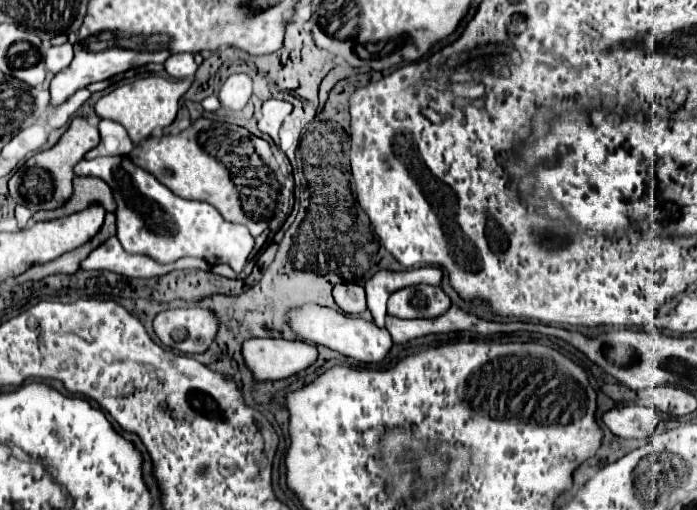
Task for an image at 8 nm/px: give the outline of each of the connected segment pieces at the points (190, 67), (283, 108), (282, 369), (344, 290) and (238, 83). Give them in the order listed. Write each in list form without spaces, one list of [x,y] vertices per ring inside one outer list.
[[[191,53],[171,55],[163,65],[165,65],[165,71],[171,77],[175,77],[175,79],[183,79],[183,77],[195,75],[195,71],[197,71],[197,63],[193,61],[193,55]]]
[[[269,99],[263,103],[261,109],[261,119],[258,122],[258,128],[267,133],[269,137],[279,144],[279,127],[283,119],[293,111],[291,103],[278,99]]]
[[[251,337],[243,341],[241,353],[245,359],[247,369],[251,371],[255,381],[275,381],[291,377],[303,369],[307,369],[317,359],[317,349],[305,341],[287,341],[287,339],[263,339],[263,337]]]
[[[337,283],[333,287],[335,303],[349,315],[359,315],[367,309],[365,305],[365,291],[355,283]]]
[[[237,73],[237,75],[231,75],[223,83],[223,87],[219,91],[219,101],[223,107],[227,107],[231,111],[239,111],[247,105],[247,101],[251,99],[251,93],[253,93],[251,77]]]

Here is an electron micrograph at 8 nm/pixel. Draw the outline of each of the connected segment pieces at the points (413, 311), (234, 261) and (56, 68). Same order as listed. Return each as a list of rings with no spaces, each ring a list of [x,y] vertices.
[[[419,283],[395,291],[389,297],[387,313],[401,319],[429,319],[443,315],[449,309],[449,305],[451,299],[445,295],[441,287]]]
[[[127,157],[81,159],[73,171],[79,177],[101,177],[113,189],[117,201],[117,239],[127,253],[147,255],[159,263],[199,257],[209,265],[227,263],[235,273],[243,271],[255,239],[245,225],[225,221],[209,203],[185,201],[173,195],[149,171],[135,167]]]
[[[65,43],[59,47],[49,47],[45,53],[45,65],[51,73],[59,73],[73,61],[73,45]]]

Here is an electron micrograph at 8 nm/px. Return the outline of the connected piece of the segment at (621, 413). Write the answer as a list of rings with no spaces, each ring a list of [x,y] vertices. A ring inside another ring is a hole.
[[[627,405],[623,409],[611,409],[603,415],[603,423],[617,435],[627,439],[645,439],[653,435],[661,421],[657,407]]]

